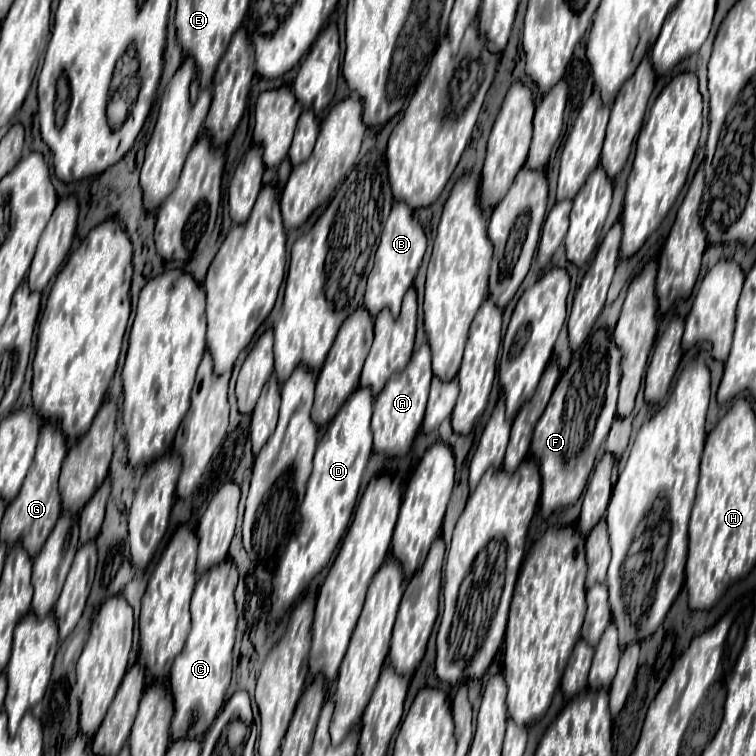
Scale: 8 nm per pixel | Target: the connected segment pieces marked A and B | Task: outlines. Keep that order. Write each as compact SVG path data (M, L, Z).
M423 342L419 348L413 350L413 358L409 360L409 366L405 366L401 374L393 374L393 378L389 378L389 382L385 384L385 390L381 390L381 394L375 396L371 430L373 430L373 446L377 452L389 456L403 456L409 452L413 438L423 422L431 376L433 376L431 350L427 342Z
M395 202L391 208L391 214L381 230L379 248L375 252L373 268L367 276L367 288L365 288L365 308L377 316L381 308L389 308L393 316L399 314L401 298L407 292L407 288L413 284L413 278L421 266L423 254L427 248L427 238L423 232L423 226L415 212L405 202Z

